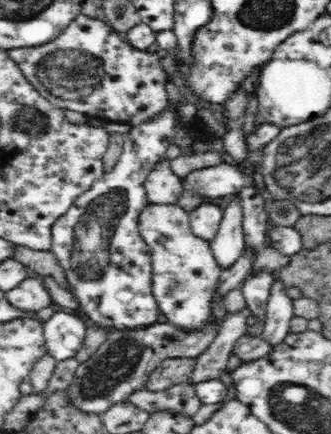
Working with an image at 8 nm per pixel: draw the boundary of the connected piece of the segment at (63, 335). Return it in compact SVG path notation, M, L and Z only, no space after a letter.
M60 308L42 326L47 351L58 362L74 357L87 331L85 319L80 314Z

